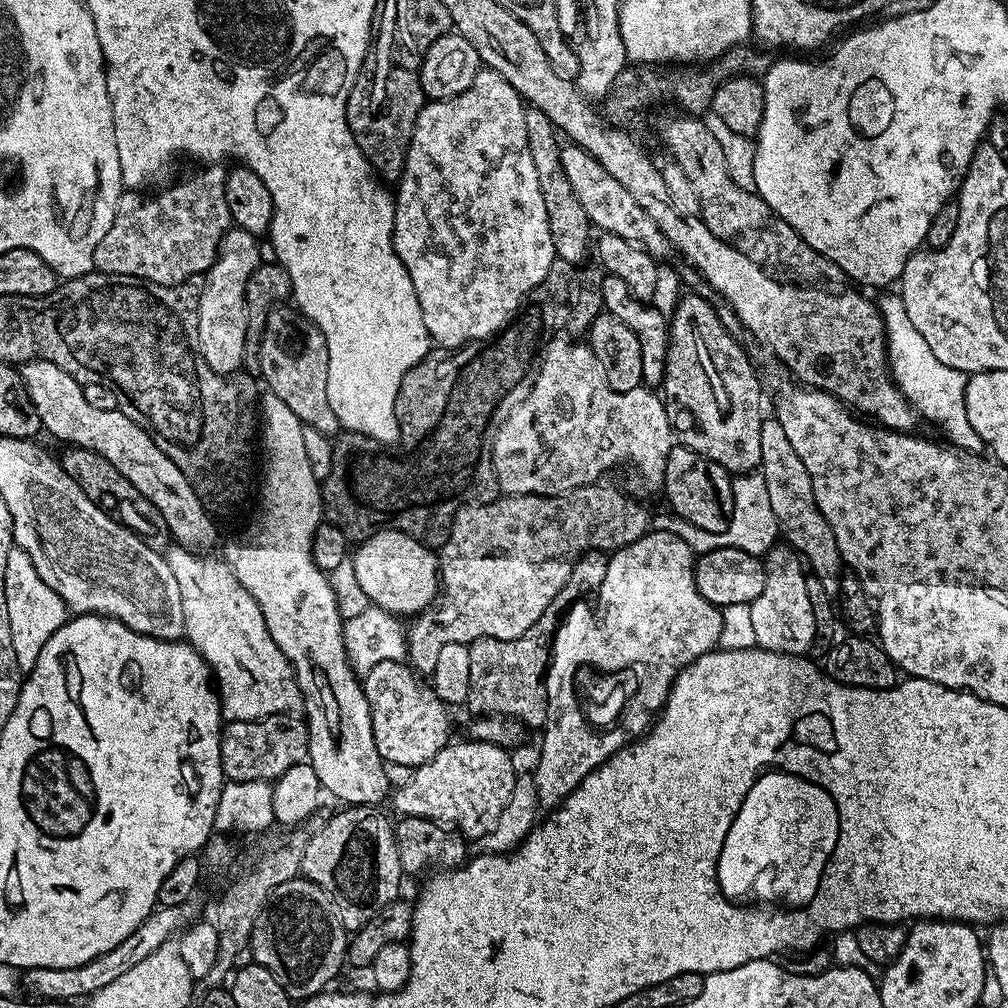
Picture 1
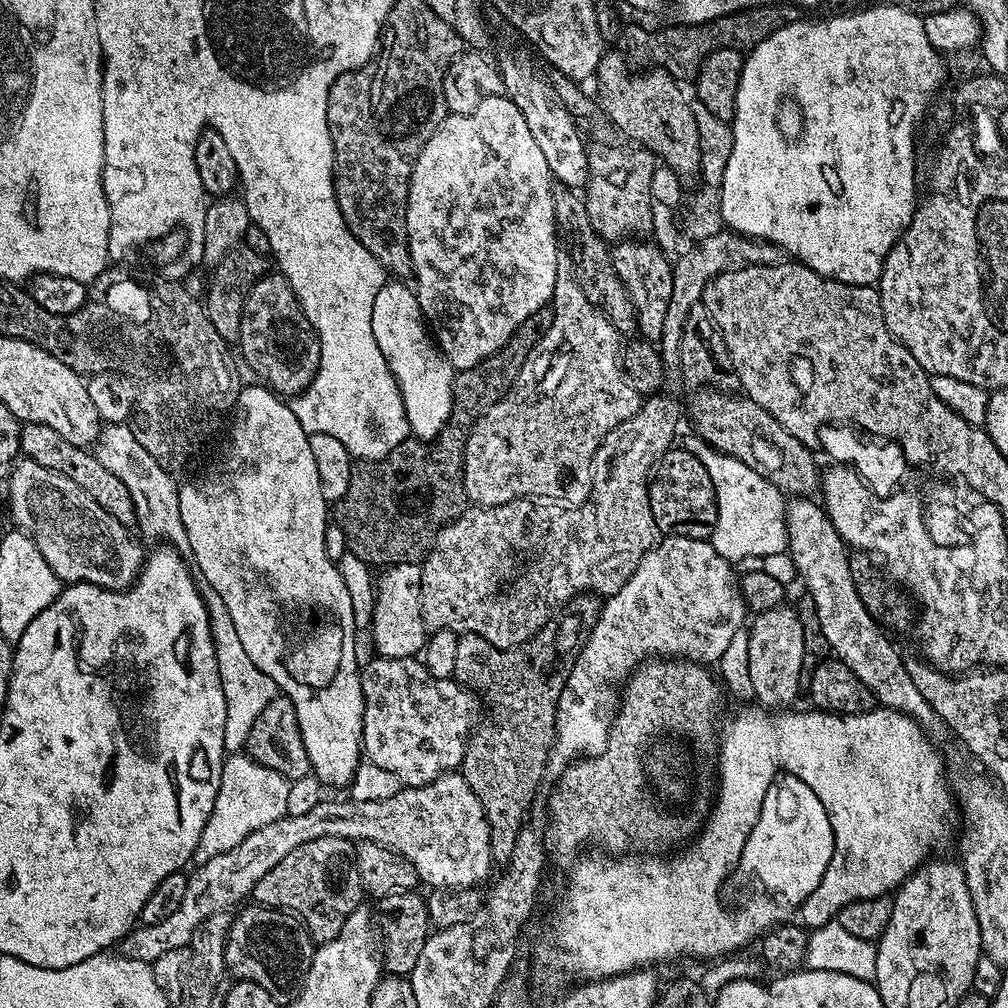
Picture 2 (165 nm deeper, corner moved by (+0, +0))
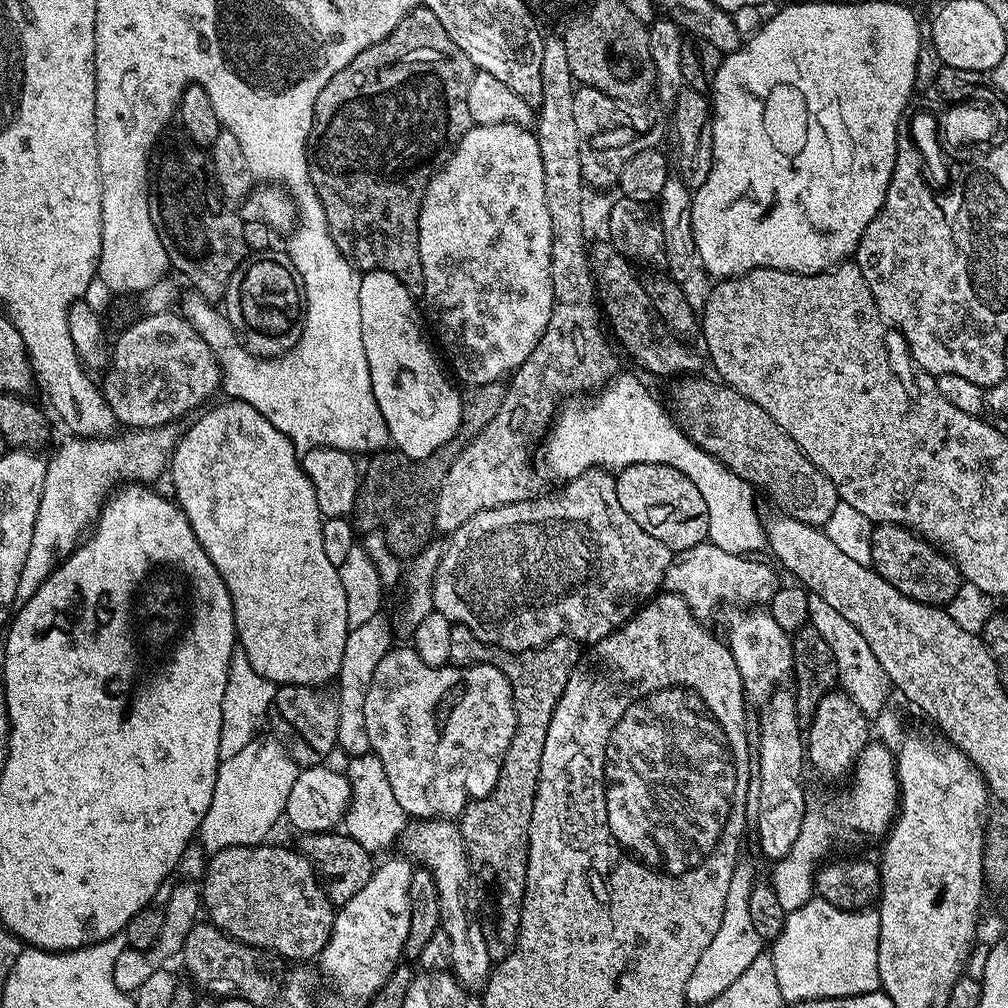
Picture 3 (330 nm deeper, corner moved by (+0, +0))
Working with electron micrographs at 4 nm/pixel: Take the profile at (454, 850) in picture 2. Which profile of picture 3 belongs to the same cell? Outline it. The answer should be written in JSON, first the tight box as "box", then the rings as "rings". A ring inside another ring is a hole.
{"box":[399,819,494,990],"rings":[[[451,819],[416,820],[409,823],[399,835],[399,846],[404,847],[403,855],[419,867],[430,870],[434,886],[438,886],[440,899],[440,927],[450,940],[450,971],[461,985],[468,990],[480,990],[488,983],[494,961],[486,950],[484,936],[479,923],[474,922],[474,912],[468,909],[468,880],[473,879],[472,868],[468,865],[468,851],[459,827]]]}

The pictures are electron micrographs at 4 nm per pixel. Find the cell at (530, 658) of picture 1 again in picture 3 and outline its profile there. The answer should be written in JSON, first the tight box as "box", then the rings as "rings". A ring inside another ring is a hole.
{"box":[450,624,581,962],"rings":[[[453,624],[450,630],[451,663],[456,666],[489,664],[502,670],[512,687],[516,711],[514,738],[504,759],[499,761],[500,777],[496,785],[489,790],[488,796],[481,800],[473,799],[458,818],[458,827],[468,851],[468,865],[472,868],[475,883],[484,887],[480,912],[478,908],[478,923],[486,950],[494,962],[505,960],[512,953],[516,935],[520,933],[528,865],[528,831],[542,766],[542,746],[546,746],[546,730],[550,726],[550,718],[554,718],[554,706],[558,706],[558,698],[562,698],[562,690],[566,690],[566,682],[581,657],[579,651],[548,651],[552,650],[507,652],[496,644],[482,642],[461,624]]]}

